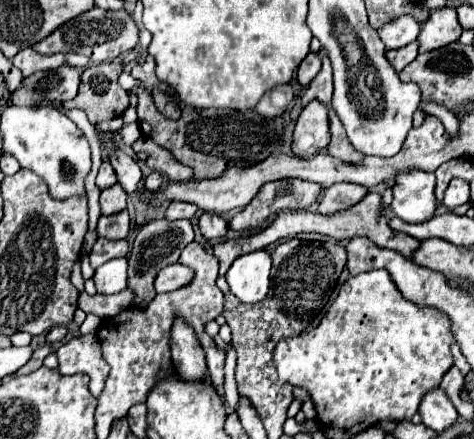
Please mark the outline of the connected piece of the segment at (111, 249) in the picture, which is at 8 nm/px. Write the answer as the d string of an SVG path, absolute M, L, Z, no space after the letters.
M98 237L92 251L90 251L90 265L92 269L98 269L100 265L104 265L106 261L114 259L114 257L126 257L130 251L128 241L108 241Z

